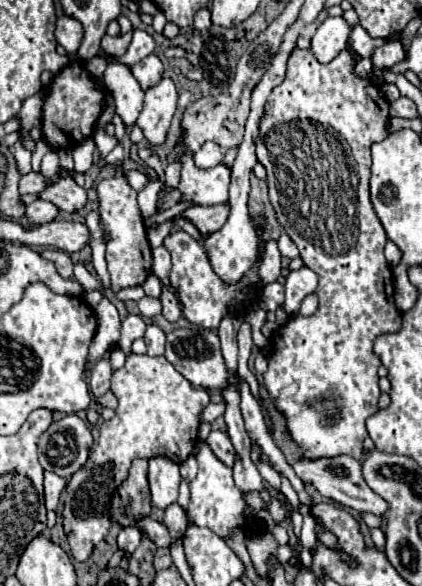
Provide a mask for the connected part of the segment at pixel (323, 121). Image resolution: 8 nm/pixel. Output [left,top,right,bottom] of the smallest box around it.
[256,50,402,460]

